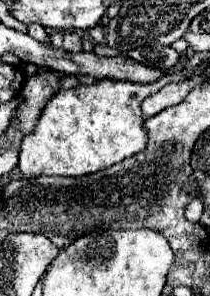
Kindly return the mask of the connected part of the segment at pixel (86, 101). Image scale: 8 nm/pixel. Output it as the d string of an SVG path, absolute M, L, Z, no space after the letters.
M99 79L93 85L77 85L67 91L59 91L43 109L39 123L31 135L25 135L21 141L19 151L19 169L25 177L39 177L39 175L61 175L61 177L81 177L87 173L95 173L107 169L127 157L137 155L147 145L147 131L143 131L143 117L141 117L141 101L159 91L167 85L167 79L159 79L151 85L135 85L131 81L115 81L115 79Z

